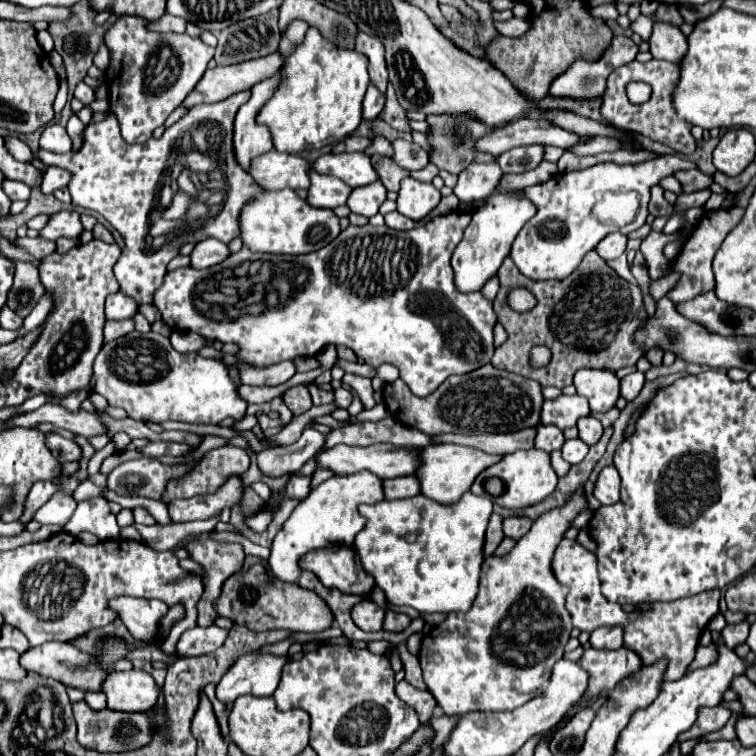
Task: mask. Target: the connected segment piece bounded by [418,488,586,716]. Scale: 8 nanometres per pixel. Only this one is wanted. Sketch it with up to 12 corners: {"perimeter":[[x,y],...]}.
{"perimeter":[[580,488],[422,638],[446,716],[544,694],[572,630],[550,564]]}

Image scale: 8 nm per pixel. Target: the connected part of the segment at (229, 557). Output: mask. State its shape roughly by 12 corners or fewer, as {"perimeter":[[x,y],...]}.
{"perimeter":[[200,534],[188,546],[202,564],[204,594],[198,624],[210,626],[218,616],[212,602],[222,582],[240,570],[240,544],[216,542]]}

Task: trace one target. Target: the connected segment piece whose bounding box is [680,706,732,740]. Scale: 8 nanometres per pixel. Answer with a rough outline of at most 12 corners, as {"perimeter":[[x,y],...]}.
{"perimeter":[[700,708],[680,740],[700,738],[728,722],[728,708]]}

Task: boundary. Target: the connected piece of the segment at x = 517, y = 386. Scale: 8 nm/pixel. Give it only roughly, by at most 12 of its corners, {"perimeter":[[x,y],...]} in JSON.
{"perimeter":[[490,364],[418,398],[398,378],[388,414],[424,434],[540,424],[542,386]]}

